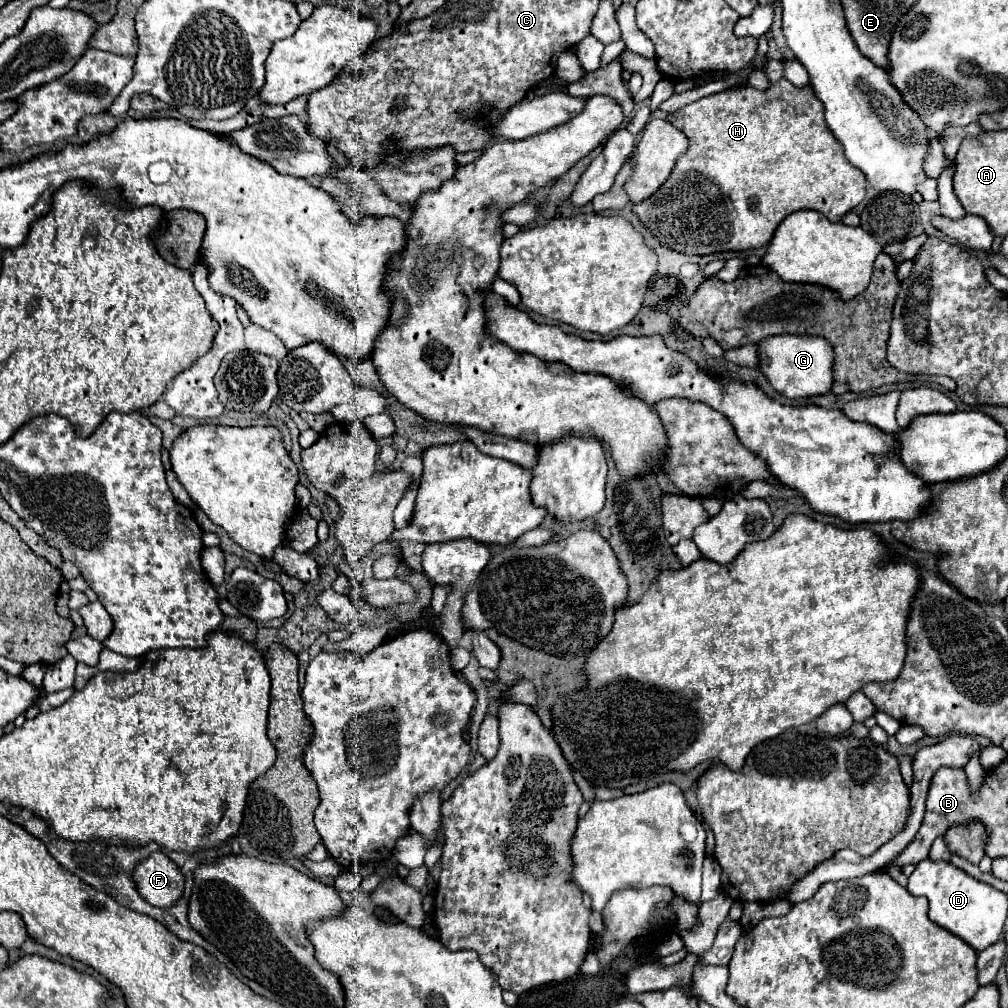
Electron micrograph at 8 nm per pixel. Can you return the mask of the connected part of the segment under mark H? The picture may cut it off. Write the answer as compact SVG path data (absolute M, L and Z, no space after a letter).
M788 80L770 86L768 92L756 88L724 90L704 96L666 116L670 124L688 138L688 148L676 160L672 176L648 200L634 204L640 222L656 240L682 254L744 252L768 246L778 224L796 210L818 210L830 222L838 222L848 210L858 206L866 194L864 174L848 164L844 148L824 124L824 106L816 100L812 88L798 88Z

